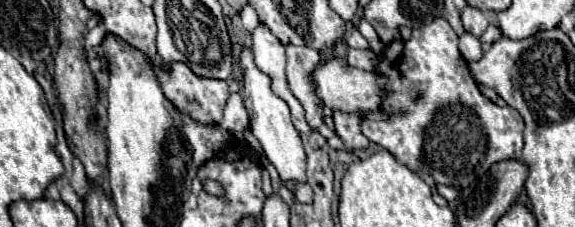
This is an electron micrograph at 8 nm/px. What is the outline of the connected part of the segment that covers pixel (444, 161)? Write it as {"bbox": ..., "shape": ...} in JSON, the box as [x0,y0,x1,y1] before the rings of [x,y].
{"bbox":[362,18,522,186],"shape":[[[436,18],[432,24],[412,30],[410,40],[394,40],[384,46],[376,74],[388,78],[388,86],[382,90],[382,110],[388,114],[388,120],[364,120],[362,134],[372,142],[388,150],[400,164],[412,168],[414,172],[430,174],[438,184],[446,186],[464,186],[470,184],[474,168],[488,168],[500,160],[520,160],[522,158],[522,116],[506,106],[500,108],[492,100],[480,94],[478,84],[468,68],[468,62],[458,50],[458,36],[444,18]]]}

